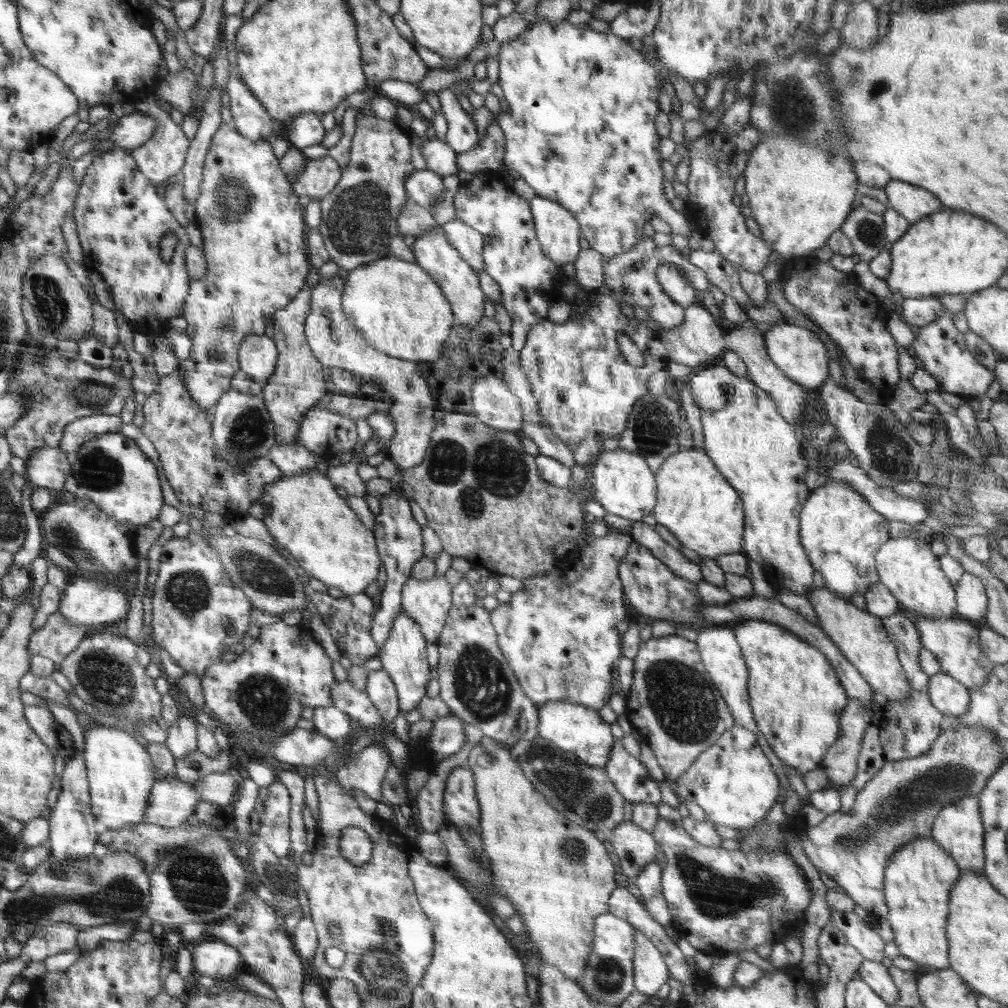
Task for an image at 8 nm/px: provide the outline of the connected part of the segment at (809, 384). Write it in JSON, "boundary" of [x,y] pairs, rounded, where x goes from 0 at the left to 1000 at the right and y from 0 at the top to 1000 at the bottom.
{"boundary":[[[780,319],[768,321],[758,331],[759,344],[766,359],[790,381],[801,386],[813,387],[822,374],[822,352],[817,340],[808,331],[794,323]]]}

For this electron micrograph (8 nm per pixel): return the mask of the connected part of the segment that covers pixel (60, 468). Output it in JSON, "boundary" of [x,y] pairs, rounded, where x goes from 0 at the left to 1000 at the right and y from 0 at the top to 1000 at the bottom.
{"boundary":[[[58,443],[44,444],[37,446],[28,454],[25,460],[25,471],[22,472],[26,476],[26,480],[34,481],[34,484],[46,484],[50,486],[60,486],[65,478],[67,469],[70,468],[70,453],[66,453]]]}

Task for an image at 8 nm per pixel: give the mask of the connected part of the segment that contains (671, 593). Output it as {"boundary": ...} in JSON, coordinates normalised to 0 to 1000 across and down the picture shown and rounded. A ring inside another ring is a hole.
{"boundary":[[[628,536],[624,540],[623,548],[613,561],[613,571],[618,581],[621,597],[639,614],[662,615],[665,618],[691,625],[700,620],[693,608],[693,601],[697,597],[690,579],[671,572],[665,563],[647,552],[647,549],[637,539]]]}

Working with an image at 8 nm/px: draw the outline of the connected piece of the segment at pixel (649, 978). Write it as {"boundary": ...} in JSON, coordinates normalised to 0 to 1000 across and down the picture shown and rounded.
{"boundary":[[[631,921],[629,925],[629,979],[631,984],[648,989],[655,979],[663,973],[665,964],[661,959],[657,946],[649,939],[649,937],[637,928]]]}

